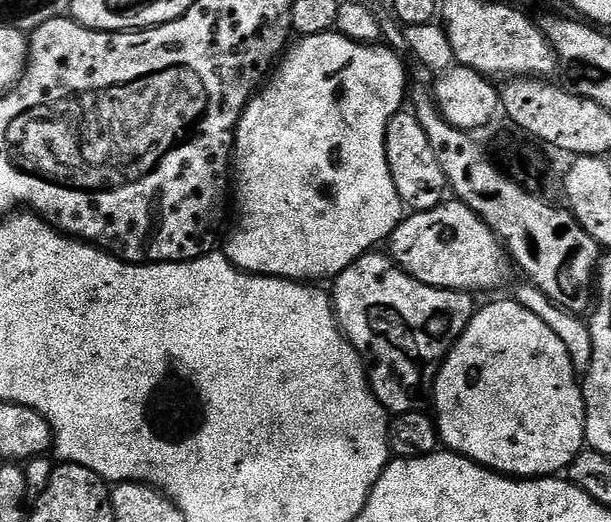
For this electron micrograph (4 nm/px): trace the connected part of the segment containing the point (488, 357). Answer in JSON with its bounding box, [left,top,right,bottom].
[432,300,586,480]

